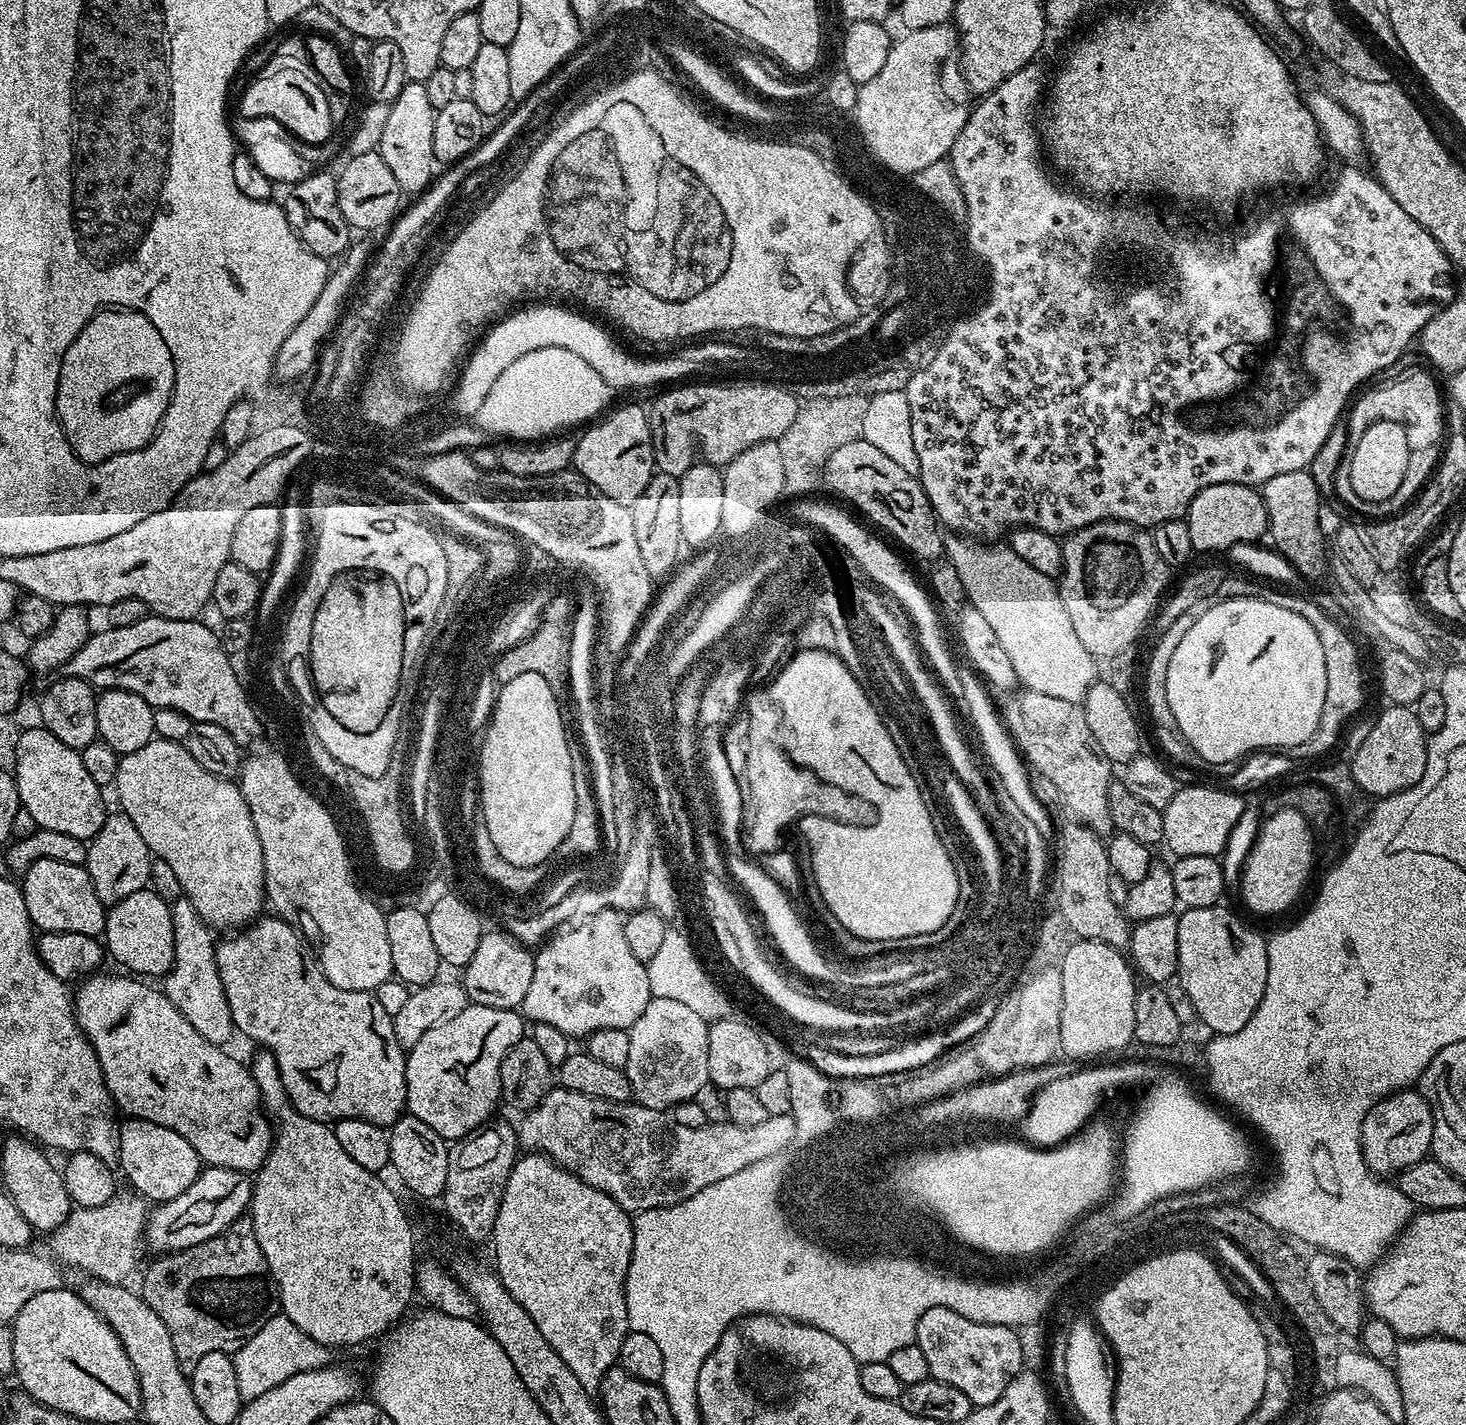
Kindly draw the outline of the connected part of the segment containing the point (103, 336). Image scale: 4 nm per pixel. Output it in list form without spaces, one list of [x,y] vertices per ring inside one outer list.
[[[120,300],[120,304],[96,304],[96,308],[92,308],[92,316],[88,316],[88,320],[84,320],[84,324],[76,328],[76,336],[72,336],[68,344],[64,344],[64,352],[60,352],[60,360],[56,360],[56,388],[52,388],[54,428],[62,428],[64,431],[64,448],[70,448],[68,456],[72,456],[72,460],[76,460],[80,468],[104,468],[104,464],[112,464],[112,460],[124,460],[124,456],[136,456],[136,452],[141,452],[148,441],[156,435],[158,426],[166,414],[166,406],[170,406],[170,398],[176,396],[174,381],[176,372],[180,372],[180,368],[176,368],[176,360],[172,360],[176,352],[168,352],[168,360],[156,360],[156,364],[160,364],[158,378],[153,378],[152,372],[148,372],[148,376],[140,372],[140,364],[144,364],[144,360],[152,364],[152,356],[148,356],[148,352],[152,352],[152,344],[148,344],[148,316],[144,316],[144,312],[148,312],[148,308],[132,308],[132,304],[124,304],[124,300]]]

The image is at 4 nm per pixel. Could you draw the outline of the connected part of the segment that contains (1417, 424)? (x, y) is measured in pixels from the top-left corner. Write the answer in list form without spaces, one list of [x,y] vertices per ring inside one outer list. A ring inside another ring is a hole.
[[[1408,372],[1390,384],[1380,384],[1377,388],[1370,389],[1369,392],[1361,391],[1355,397],[1355,400],[1357,399],[1356,405],[1354,405],[1355,400],[1351,405],[1351,408],[1353,407],[1352,413],[1350,413],[1350,408],[1346,416],[1348,421],[1347,443],[1349,445],[1356,444],[1358,438],[1362,438],[1364,431],[1374,422],[1389,420],[1390,422],[1398,422],[1402,426],[1402,430],[1406,430],[1406,442],[1409,449],[1439,445],[1445,435],[1445,397],[1442,395],[1441,385],[1439,388],[1435,378],[1431,376],[1433,373],[1428,372]],[[1440,392],[1442,397],[1440,397]]]

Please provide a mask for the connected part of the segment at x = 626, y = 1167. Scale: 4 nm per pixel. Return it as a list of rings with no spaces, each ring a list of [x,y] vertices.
[[[559,1086],[553,1087],[552,1091],[546,1094],[546,1098],[542,1098],[542,1102],[538,1102],[538,1106],[527,1109],[523,1116],[524,1121],[518,1124],[519,1147],[521,1149],[532,1154],[547,1156],[548,1159],[553,1160],[561,1168],[565,1168],[567,1172],[575,1174],[582,1182],[594,1186],[594,1190],[602,1190],[606,1194],[610,1194],[610,1198],[614,1198],[614,1202],[618,1202],[618,1206],[622,1206],[630,1214],[654,1210],[655,1208],[665,1208],[671,1204],[682,1202],[686,1198],[698,1194],[698,1190],[706,1190],[706,1186],[711,1186],[714,1182],[722,1182],[722,1178],[730,1178],[730,1174],[738,1174],[738,1170],[746,1170],[746,1166],[752,1166],[754,1162],[779,1157],[779,1152],[786,1151],[788,1147],[793,1146],[795,1141],[795,1122],[791,1112],[768,1116],[766,1122],[762,1122],[758,1126],[734,1126],[725,1122],[722,1124],[706,1123],[697,1128],[691,1128],[690,1126],[678,1126],[678,1122],[674,1122],[667,1111],[658,1108],[647,1108],[635,1102],[623,1104],[622,1102],[610,1102],[602,1098],[590,1098],[581,1092],[566,1090]]]

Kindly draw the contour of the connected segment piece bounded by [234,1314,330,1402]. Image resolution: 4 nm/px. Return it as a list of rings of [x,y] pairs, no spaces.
[[[274,1314],[241,1348],[235,1349],[236,1373],[238,1374],[238,1390],[241,1401],[247,1402],[258,1398],[258,1394],[266,1394],[266,1390],[274,1390],[278,1382],[286,1382],[294,1374],[302,1374],[311,1368],[322,1368],[329,1363],[329,1349],[323,1344],[314,1342],[305,1332],[300,1330],[290,1318],[283,1314]]]

